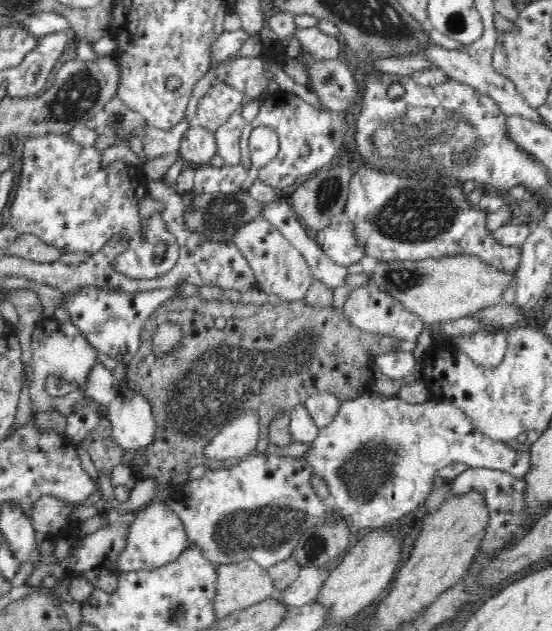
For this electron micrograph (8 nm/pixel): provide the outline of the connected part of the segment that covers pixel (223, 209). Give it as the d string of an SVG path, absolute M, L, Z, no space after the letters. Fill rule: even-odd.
M193 189L192 192L189 192L186 195L186 201L184 201L184 203L185 209L182 213L182 217L185 229L201 235L201 238L206 241L213 241L214 243L221 243L222 245L234 244L234 235L238 233L239 229L242 229L244 225L248 225L252 223L252 221L256 221L258 217L263 216L264 205L266 205L265 203L262 203L262 201L250 197L248 190L240 191L238 193L214 192L211 195L208 193L198 194L198 192Z

